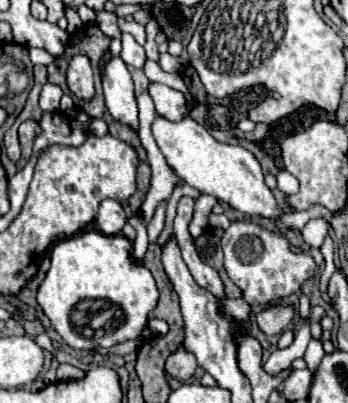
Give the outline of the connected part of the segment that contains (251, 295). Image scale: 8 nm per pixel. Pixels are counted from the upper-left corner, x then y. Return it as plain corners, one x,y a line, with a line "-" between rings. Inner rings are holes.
248,220
230,224
230,228
222,236
222,250
228,276
242,290
242,298
250,306
264,306
290,296
308,278
312,278
316,270
310,254
292,252
290,242
280,232
270,232

